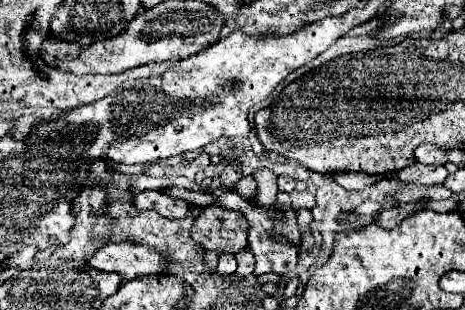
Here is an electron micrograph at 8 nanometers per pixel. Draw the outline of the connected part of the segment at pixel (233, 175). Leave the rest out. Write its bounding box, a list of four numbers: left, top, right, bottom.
[222,161,242,187]

